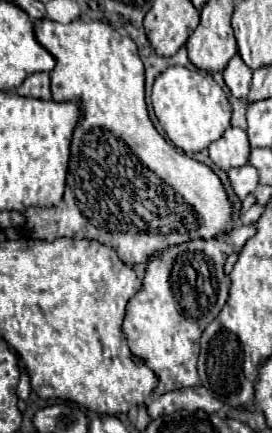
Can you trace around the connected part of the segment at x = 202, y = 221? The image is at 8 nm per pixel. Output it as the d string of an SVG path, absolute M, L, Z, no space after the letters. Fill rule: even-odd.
M45 18L35 24L35 34L39 44L49 50L57 62L50 72L52 99L65 102L68 101L65 94L75 96L81 102L81 120L71 142L71 162L61 204L57 208L27 208L21 234L31 240L47 242L57 238L97 240L113 248L127 266L135 266L145 264L153 254L163 252L169 246L197 238L211 240L231 232L235 206L219 176L207 164L177 150L155 130L145 104L145 68L135 42L97 20L59 24ZM177 196L183 198L185 206L177 204Z

